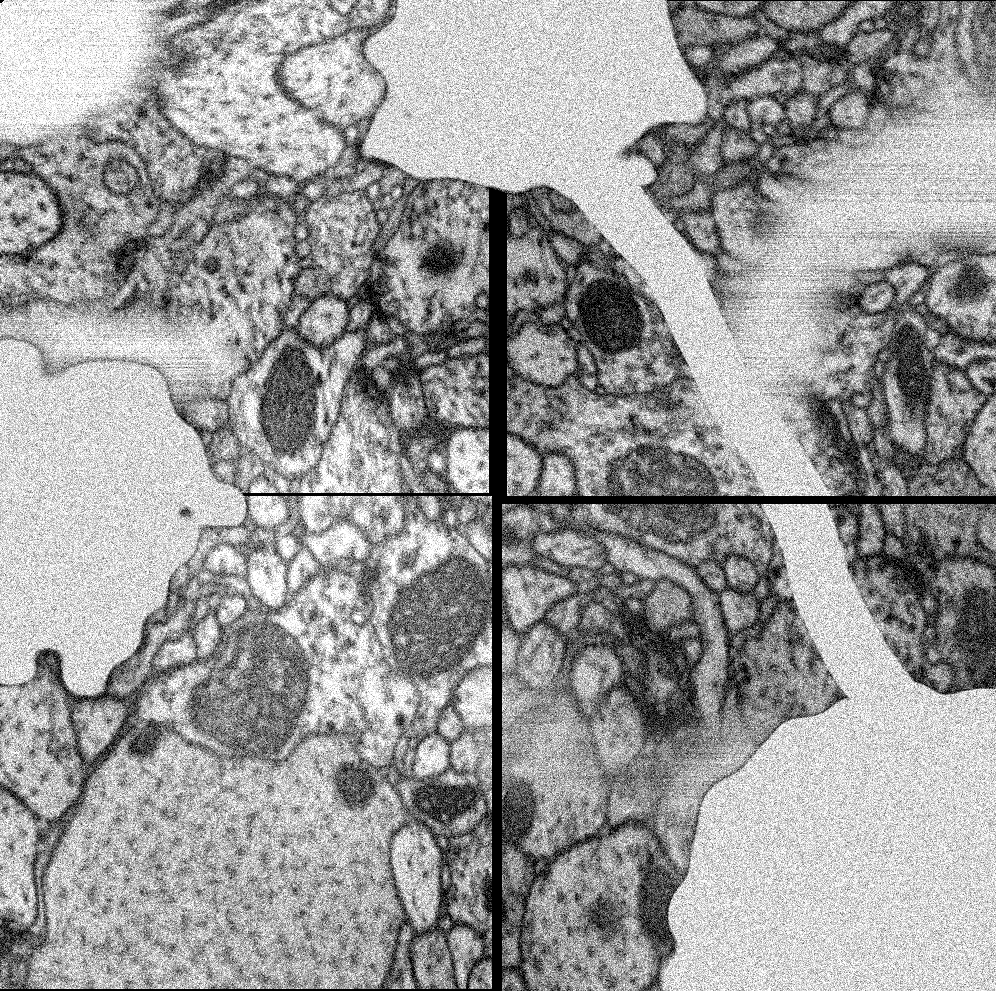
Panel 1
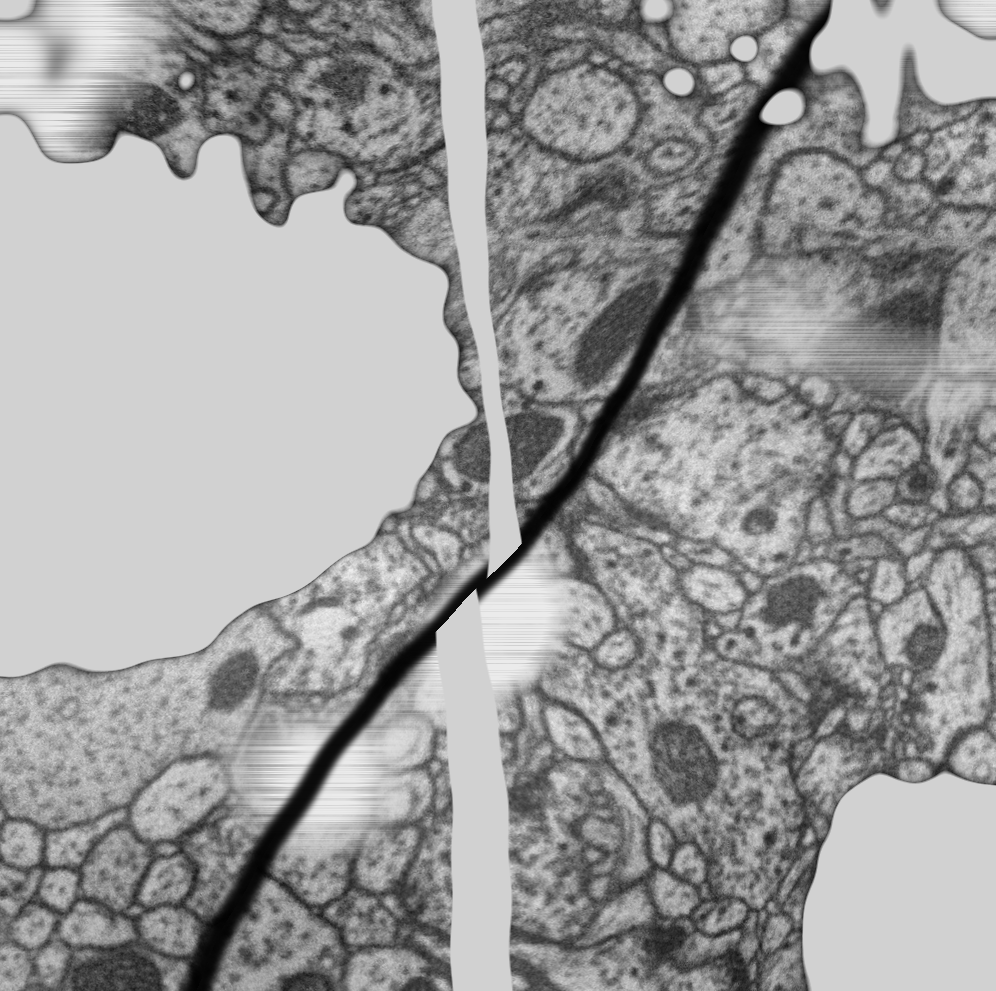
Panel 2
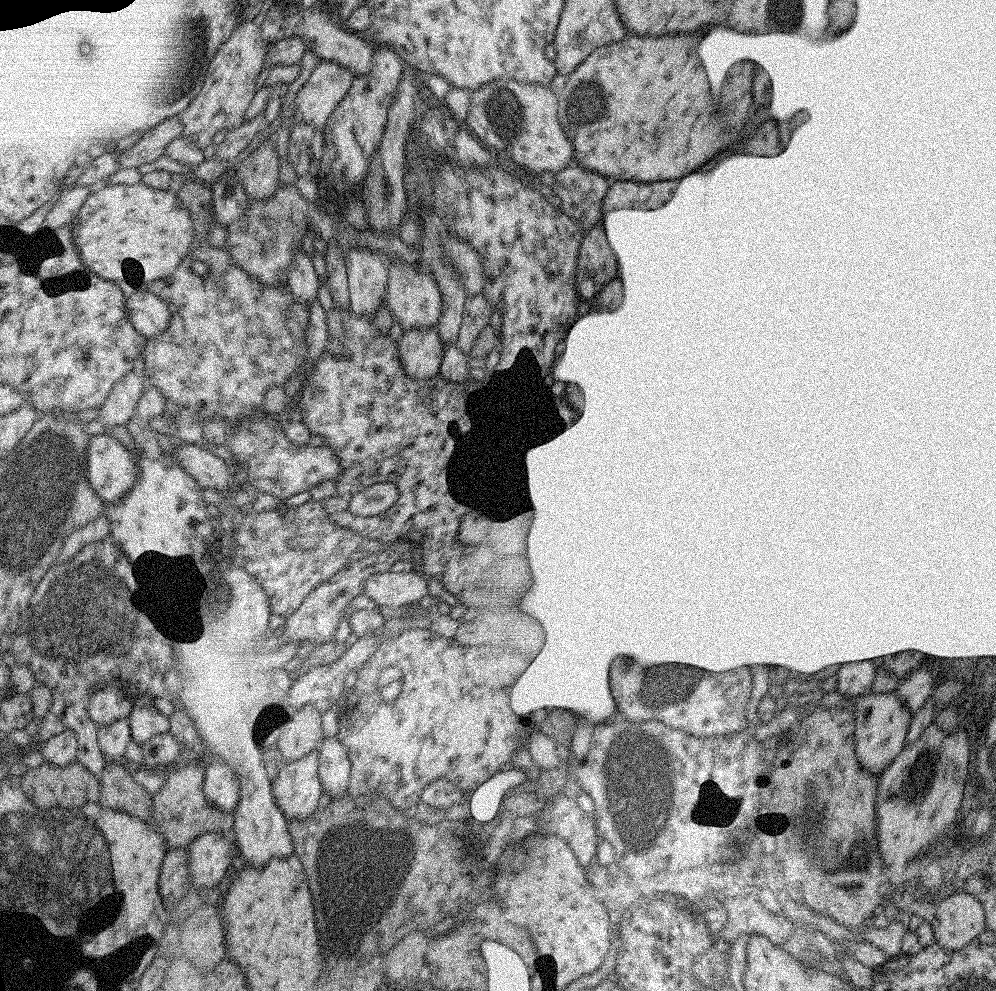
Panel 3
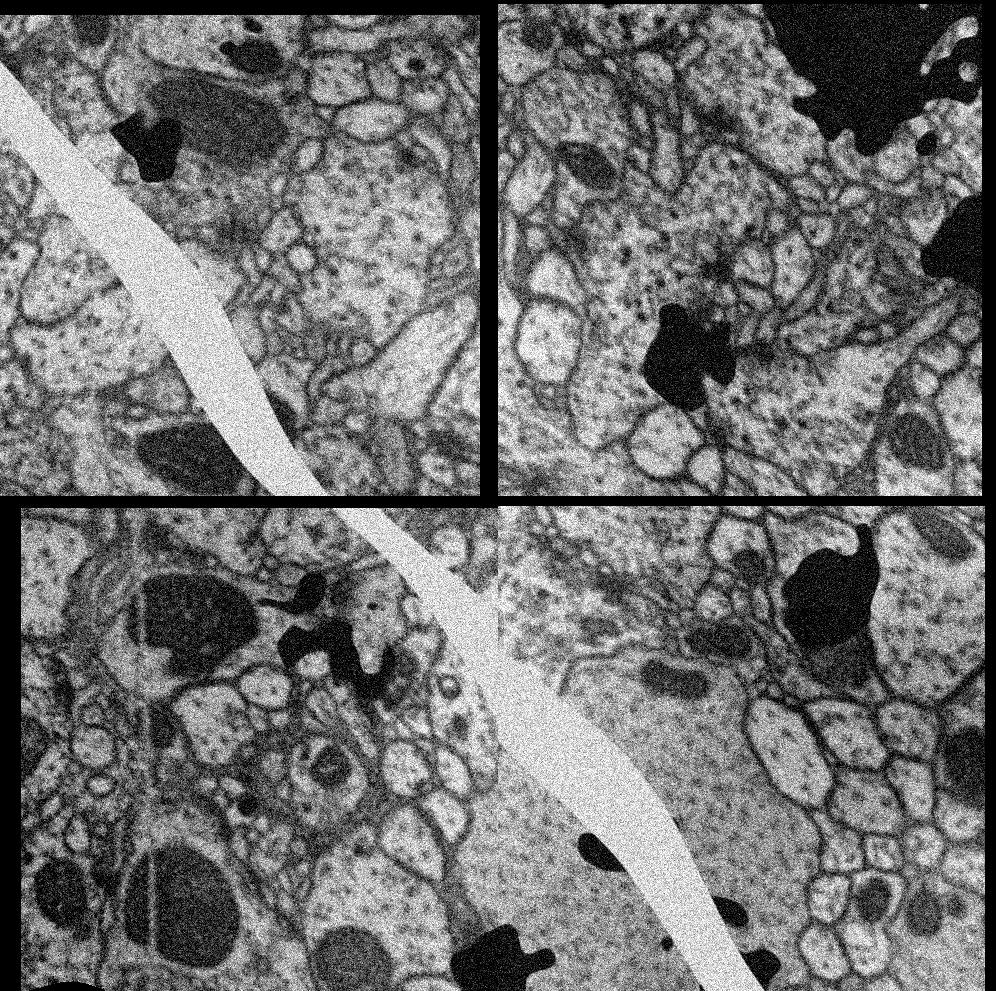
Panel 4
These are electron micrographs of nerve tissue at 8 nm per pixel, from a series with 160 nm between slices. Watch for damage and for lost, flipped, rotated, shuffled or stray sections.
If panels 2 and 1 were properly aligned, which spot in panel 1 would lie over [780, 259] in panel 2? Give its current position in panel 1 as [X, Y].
[365, 113]

